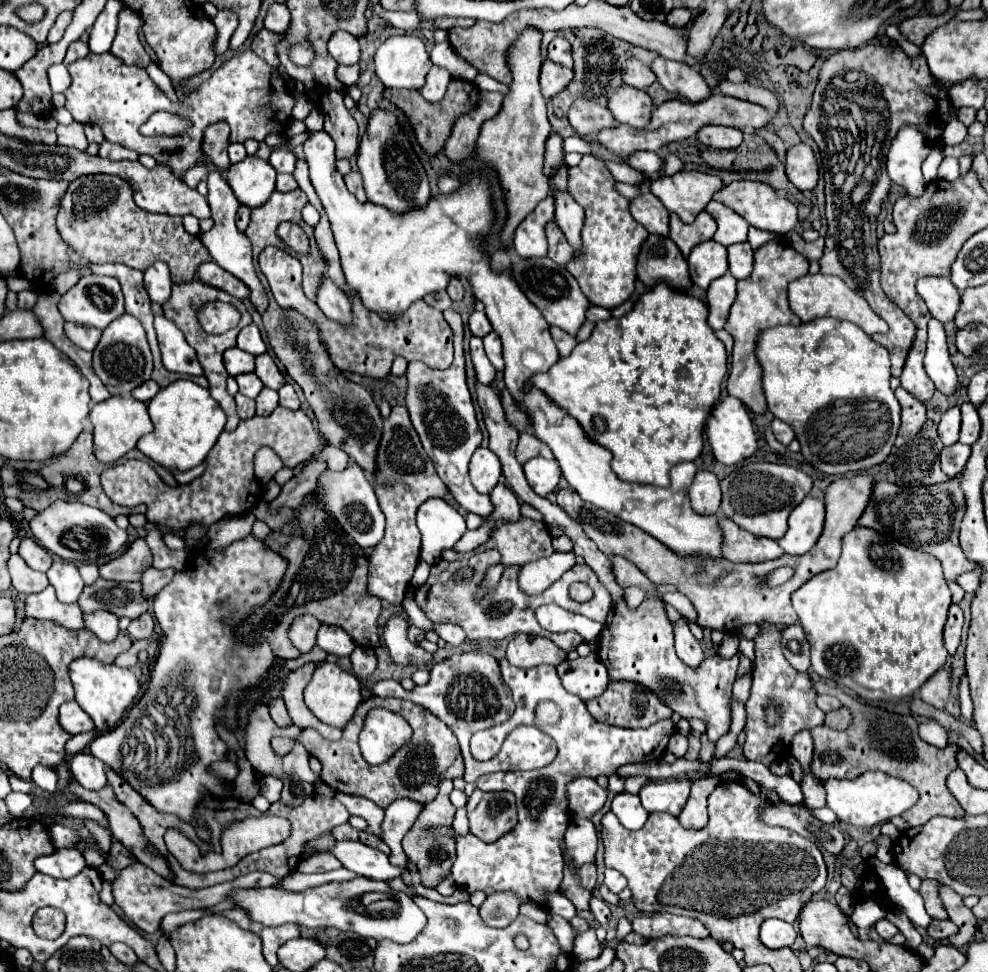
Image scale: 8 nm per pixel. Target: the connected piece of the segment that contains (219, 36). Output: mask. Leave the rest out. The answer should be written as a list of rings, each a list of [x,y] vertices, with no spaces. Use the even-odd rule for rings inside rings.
[[[218,10],[218,13],[212,18],[214,26],[216,26],[216,40],[214,40],[214,52],[216,54],[224,54],[228,50],[228,42],[230,36],[238,26],[238,17],[230,10]]]

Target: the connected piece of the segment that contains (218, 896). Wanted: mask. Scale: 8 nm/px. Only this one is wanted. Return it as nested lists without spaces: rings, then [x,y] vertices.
[[[134,862],[130,864],[128,868],[124,868],[116,880],[114,880],[114,900],[116,904],[122,908],[122,912],[144,932],[152,934],[160,928],[160,920],[164,918],[164,914],[168,912],[182,912],[182,910],[196,910],[196,908],[208,908],[208,906],[214,906],[222,900],[226,900],[234,890],[238,888],[266,888],[266,886],[272,886],[276,884],[278,878],[272,876],[272,874],[266,874],[266,872],[252,872],[252,874],[246,874],[246,876],[240,876],[236,880],[230,880],[230,882],[224,882],[224,884],[214,884],[214,886],[208,886],[204,890],[196,890],[192,892],[192,888],[180,888],[178,884],[172,884],[168,880],[164,880],[162,876],[158,876],[156,872],[152,872],[148,866],[140,864],[140,862]]]

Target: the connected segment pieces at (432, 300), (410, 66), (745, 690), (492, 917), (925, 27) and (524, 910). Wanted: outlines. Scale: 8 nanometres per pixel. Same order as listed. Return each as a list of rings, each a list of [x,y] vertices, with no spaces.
[[[440,290],[440,292],[434,292],[434,294],[424,296],[424,302],[426,302],[428,306],[436,308],[436,310],[446,310],[446,308],[450,308],[450,304],[452,304],[452,300],[446,296],[446,290]]]
[[[416,34],[390,36],[374,54],[376,76],[386,88],[420,90],[432,68],[430,54]]]
[[[752,668],[744,674],[744,676],[738,676],[736,682],[734,682],[734,698],[746,702],[748,700],[748,694],[750,694],[750,680],[752,680]]]
[[[496,892],[480,906],[480,918],[492,928],[504,928],[516,920],[518,906],[520,900],[514,892]]]
[[[952,8],[946,10],[946,12],[940,14],[940,16],[916,16],[916,18],[908,18],[908,20],[904,20],[904,22],[900,22],[898,30],[900,30],[902,34],[906,34],[910,42],[922,44],[924,38],[926,38],[926,34],[930,34],[934,28],[946,24],[950,18],[952,18]]]
[[[522,904],[520,906],[520,914],[522,916],[528,916],[528,918],[532,918],[532,920],[536,920],[536,922],[542,922],[542,924],[546,924],[546,910],[542,910],[540,906],[536,906],[536,904]]]

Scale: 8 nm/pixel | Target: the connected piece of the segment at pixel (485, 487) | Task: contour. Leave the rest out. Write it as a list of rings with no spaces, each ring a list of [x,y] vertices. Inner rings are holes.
[[[478,448],[470,460],[470,480],[480,494],[490,494],[502,474],[500,460],[490,448]]]

